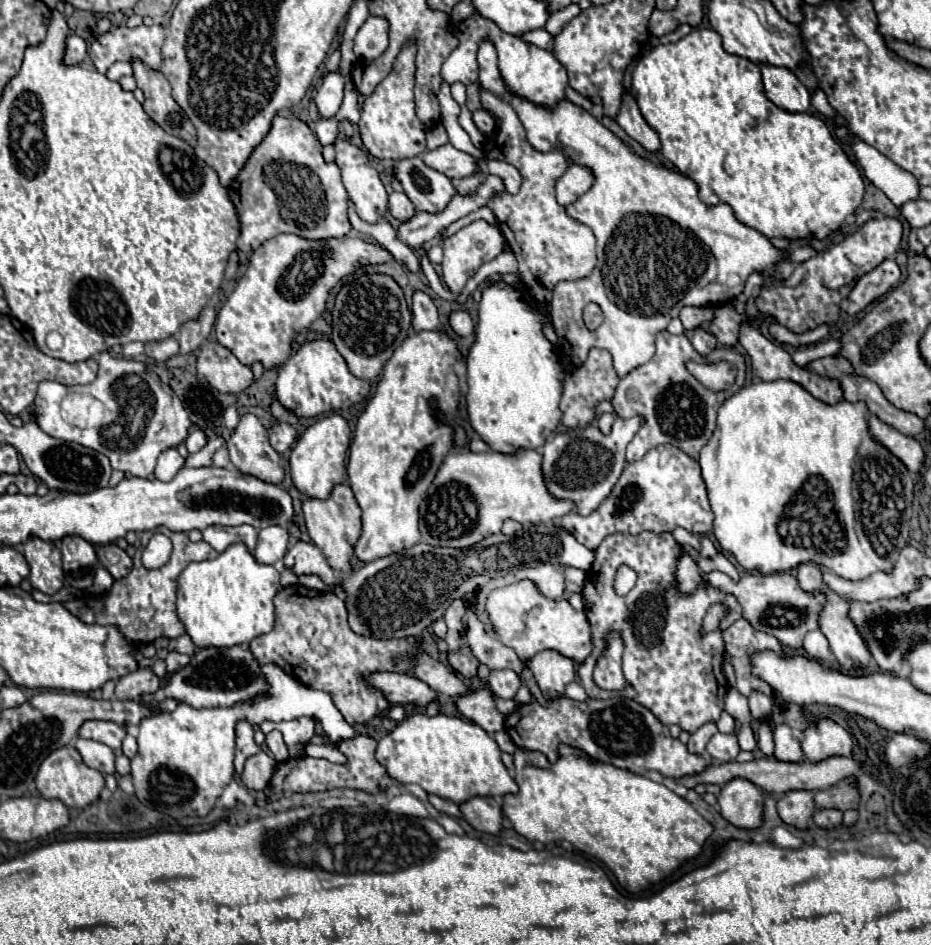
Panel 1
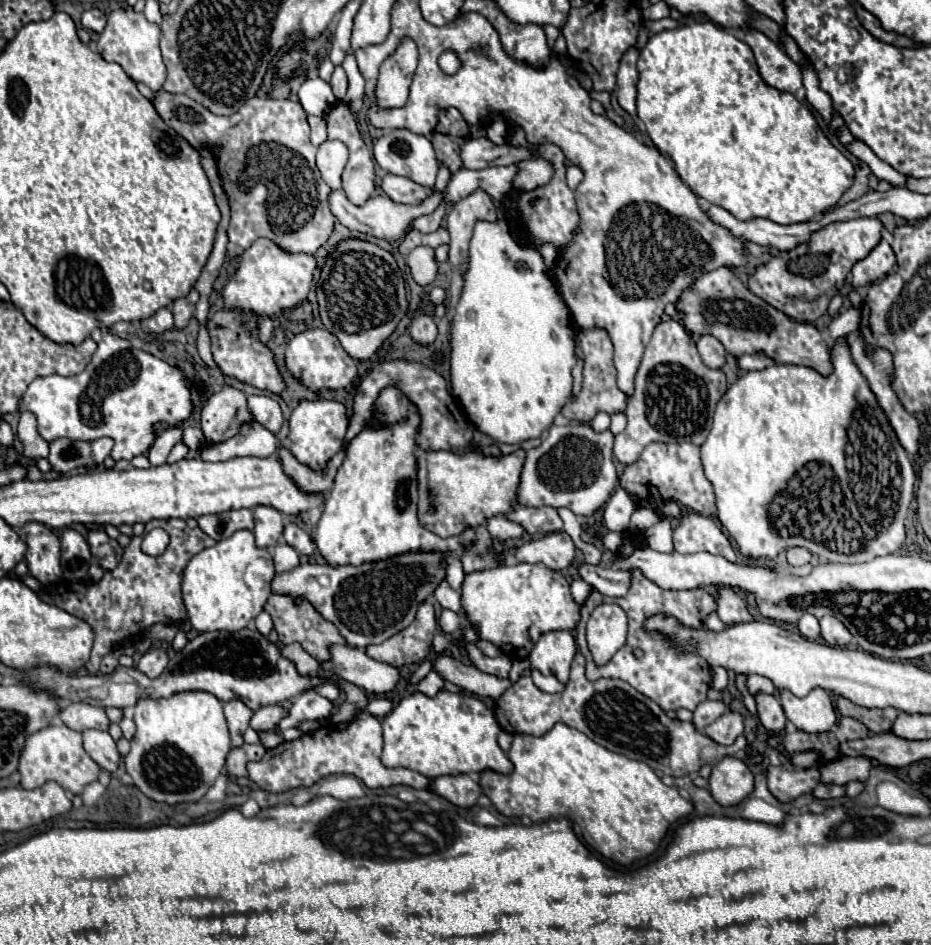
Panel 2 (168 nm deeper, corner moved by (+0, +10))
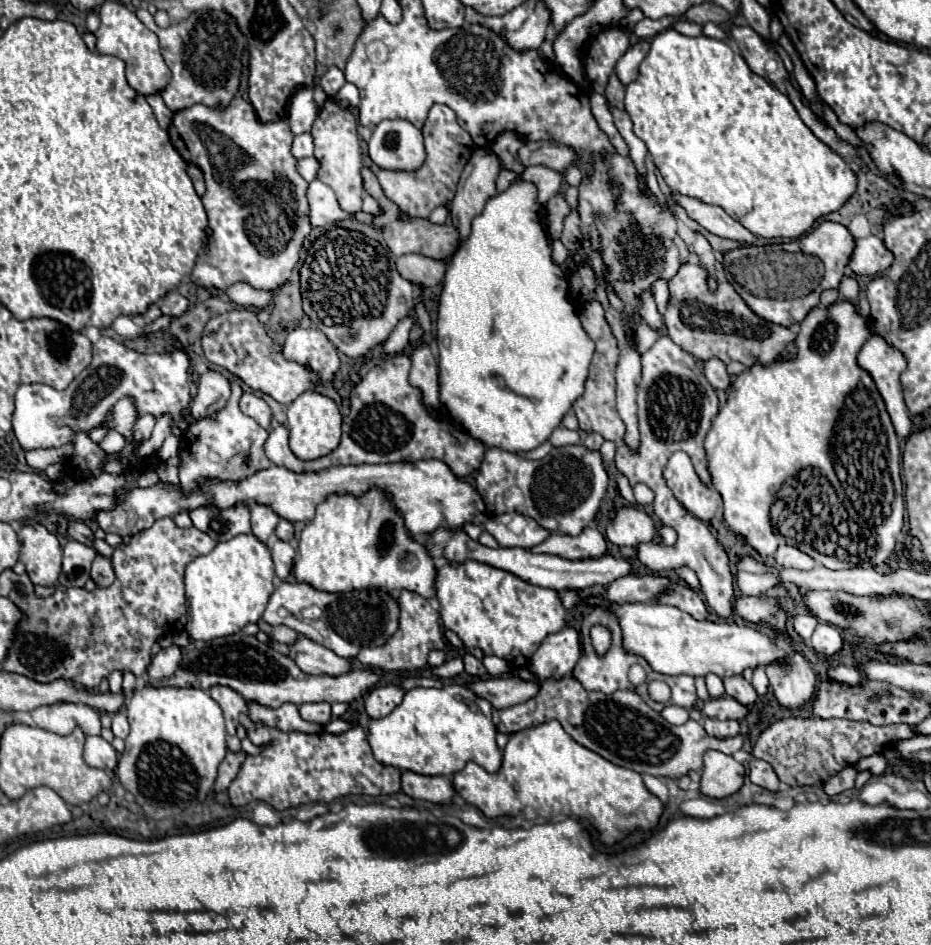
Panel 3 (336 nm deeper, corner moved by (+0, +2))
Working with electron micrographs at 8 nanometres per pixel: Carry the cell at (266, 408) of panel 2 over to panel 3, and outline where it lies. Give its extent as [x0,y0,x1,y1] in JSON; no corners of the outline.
[239,392,273,428]

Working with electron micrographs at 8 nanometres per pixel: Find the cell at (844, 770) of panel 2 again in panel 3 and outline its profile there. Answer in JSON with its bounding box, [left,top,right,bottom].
[855,754,887,776]

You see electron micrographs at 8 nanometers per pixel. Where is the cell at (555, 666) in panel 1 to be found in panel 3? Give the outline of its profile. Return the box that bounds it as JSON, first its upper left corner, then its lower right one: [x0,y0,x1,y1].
[529,626,581,680]

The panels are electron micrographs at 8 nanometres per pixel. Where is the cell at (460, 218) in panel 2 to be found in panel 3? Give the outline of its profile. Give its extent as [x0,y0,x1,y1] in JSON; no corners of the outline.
[449,148,499,240]

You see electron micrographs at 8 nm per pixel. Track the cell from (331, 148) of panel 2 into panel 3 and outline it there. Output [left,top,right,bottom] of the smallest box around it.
[297,158,317,182]

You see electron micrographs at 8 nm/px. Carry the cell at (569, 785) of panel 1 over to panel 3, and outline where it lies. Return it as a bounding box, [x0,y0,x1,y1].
[453,720,663,844]

